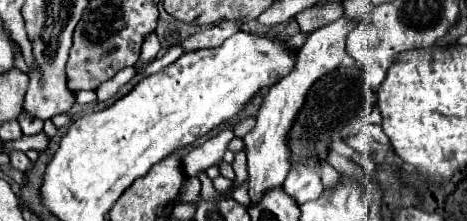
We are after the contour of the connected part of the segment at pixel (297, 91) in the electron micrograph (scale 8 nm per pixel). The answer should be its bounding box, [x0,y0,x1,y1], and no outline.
[243,16,361,204]

